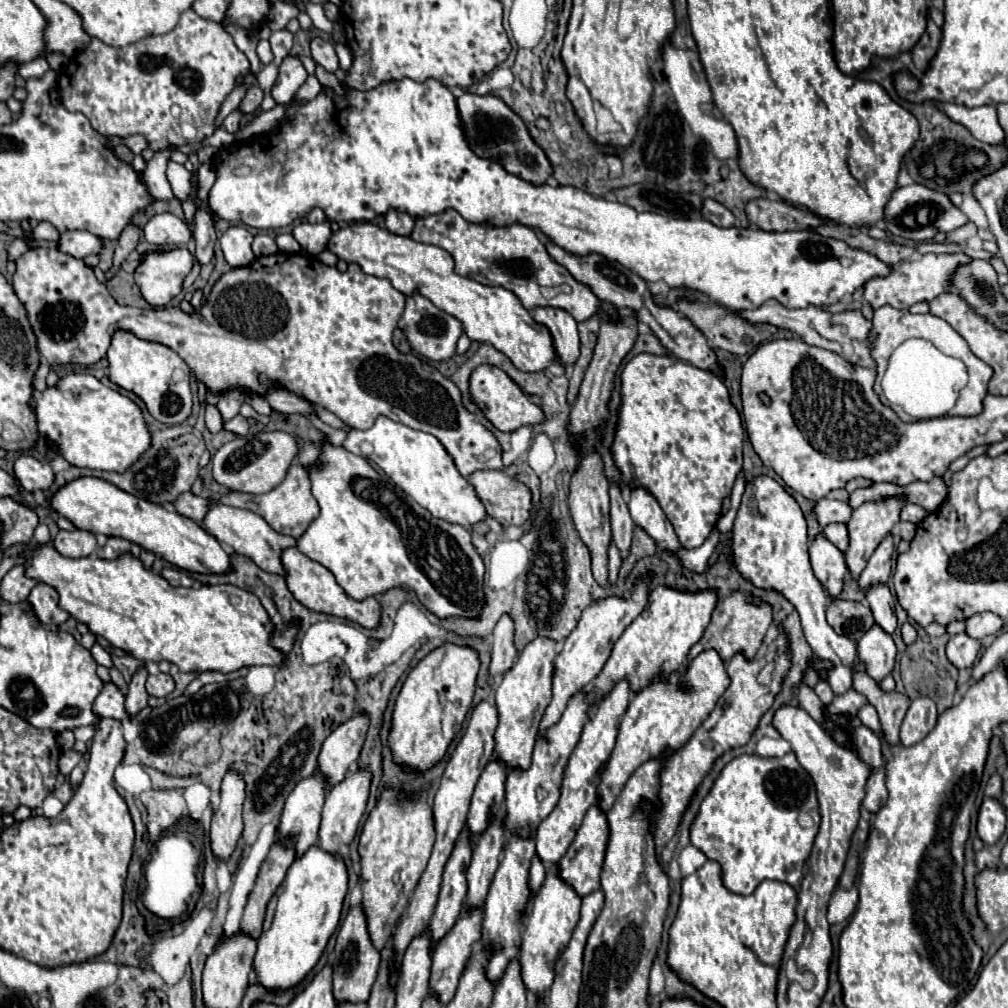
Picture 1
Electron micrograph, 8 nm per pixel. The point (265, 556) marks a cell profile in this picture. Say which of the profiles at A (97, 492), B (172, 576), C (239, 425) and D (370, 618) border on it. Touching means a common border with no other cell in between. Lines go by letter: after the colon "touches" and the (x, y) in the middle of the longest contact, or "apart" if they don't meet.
A: touches (210, 533)
B: apart
C: apart
D: touches (281, 559)

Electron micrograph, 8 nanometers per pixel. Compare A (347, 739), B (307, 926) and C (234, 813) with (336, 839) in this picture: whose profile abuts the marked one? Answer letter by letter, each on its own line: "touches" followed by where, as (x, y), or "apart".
A: touches (344, 778)
B: touches (326, 851)
C: apart

